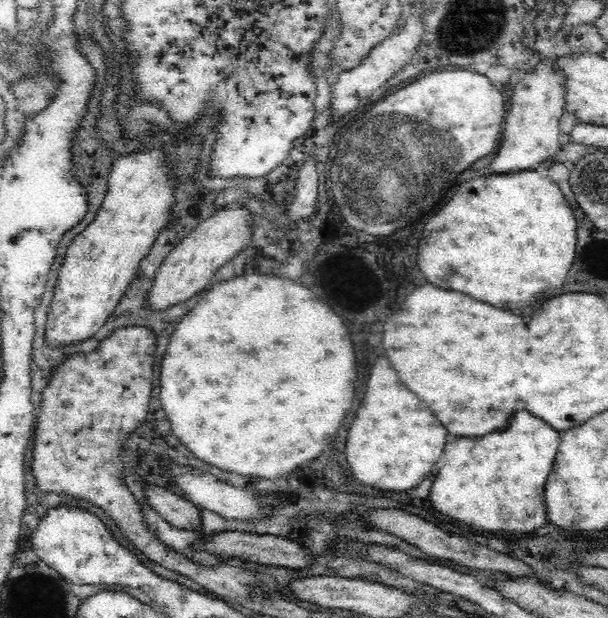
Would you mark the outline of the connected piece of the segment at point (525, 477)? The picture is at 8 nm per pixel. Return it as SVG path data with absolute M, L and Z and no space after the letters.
M516 411L510 417L508 429L493 431L486 437L466 437L456 439L452 445L444 449L444 457L440 459L442 467L438 467L438 477L429 493L432 507L458 523L464 523L478 531L492 533L532 533L536 527L542 527L546 521L544 509L544 483L554 465L554 455L558 451L561 433L551 424L530 415L528 411Z

